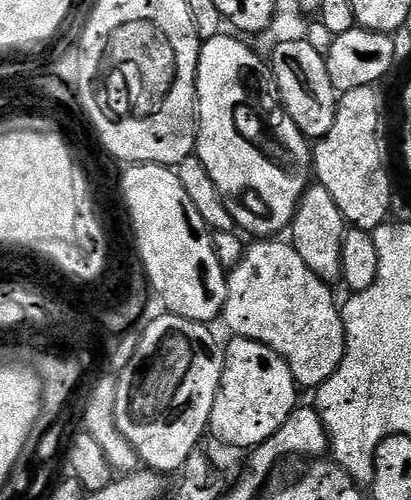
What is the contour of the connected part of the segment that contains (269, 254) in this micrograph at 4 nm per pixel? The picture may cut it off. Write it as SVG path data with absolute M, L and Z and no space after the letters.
M257 239L246 248L238 265L228 270L225 283L225 308L223 322L233 337L246 337L258 341L275 351L287 363L298 386L316 387L337 370L345 350L345 328L341 326L341 310L333 302L333 293L328 284L316 277L293 250L288 240Z

